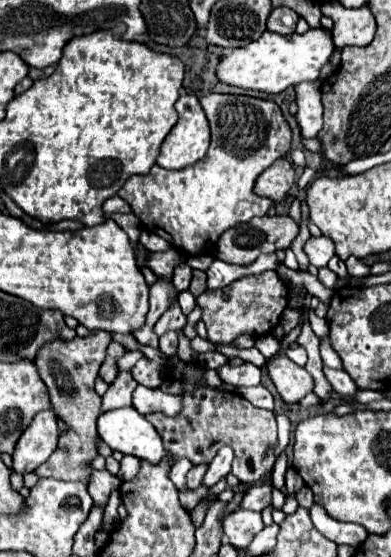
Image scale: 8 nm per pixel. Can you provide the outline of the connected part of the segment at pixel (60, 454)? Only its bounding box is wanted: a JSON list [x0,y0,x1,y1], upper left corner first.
[34,331,110,483]

